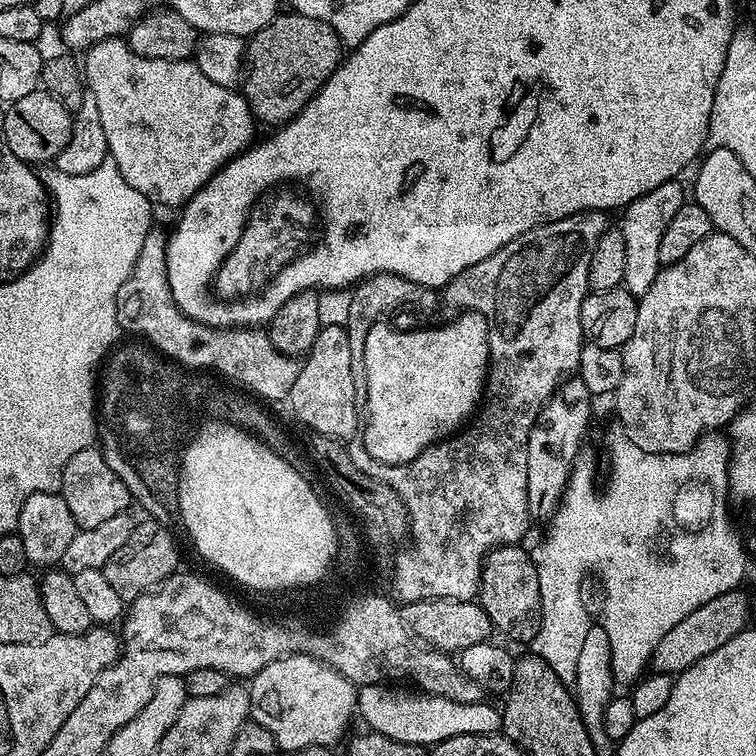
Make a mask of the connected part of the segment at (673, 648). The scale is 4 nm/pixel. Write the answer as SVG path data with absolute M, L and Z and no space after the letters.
M744 590L718 594L718 598L710 598L706 606L698 606L698 610L686 614L686 618L682 618L682 622L678 622L674 630L667 632L651 656L651 667L657 672L669 674L684 672L694 666L694 662L706 658L706 654L718 650L718 646L726 646L730 638L744 631L749 624L748 596Z

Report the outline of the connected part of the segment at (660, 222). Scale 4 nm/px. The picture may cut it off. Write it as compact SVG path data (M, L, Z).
M667 180L662 186L654 186L650 194L642 194L628 207L623 209L624 224L619 225L620 232L626 242L626 274L624 275L623 287L634 297L641 297L654 286L654 278L662 267L658 258L658 242L662 242L662 234L666 226L670 226L670 218L678 214L678 210L686 203L686 188L676 180Z

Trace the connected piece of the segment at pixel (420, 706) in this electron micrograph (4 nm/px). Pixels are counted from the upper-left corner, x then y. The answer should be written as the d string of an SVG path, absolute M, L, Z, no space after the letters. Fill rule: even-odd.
M388 684L361 685L357 691L357 713L371 731L403 744L419 744L423 748L454 736L495 735L503 727L503 715L497 707L495 709L485 702L459 703L444 696Z

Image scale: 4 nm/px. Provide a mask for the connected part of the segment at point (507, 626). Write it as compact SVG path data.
M502 544L498 548L493 548L484 559L484 568L480 571L480 590L478 593L478 603L486 610L490 618L493 629L497 633L509 636L512 640L524 646L531 645L532 639L538 634L540 629L540 611L542 602L540 601L540 587L538 586L538 570L536 561L520 544Z

